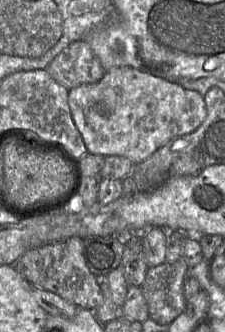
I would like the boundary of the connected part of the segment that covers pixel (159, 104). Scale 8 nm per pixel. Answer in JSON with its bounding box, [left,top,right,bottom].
[68,67,207,164]

